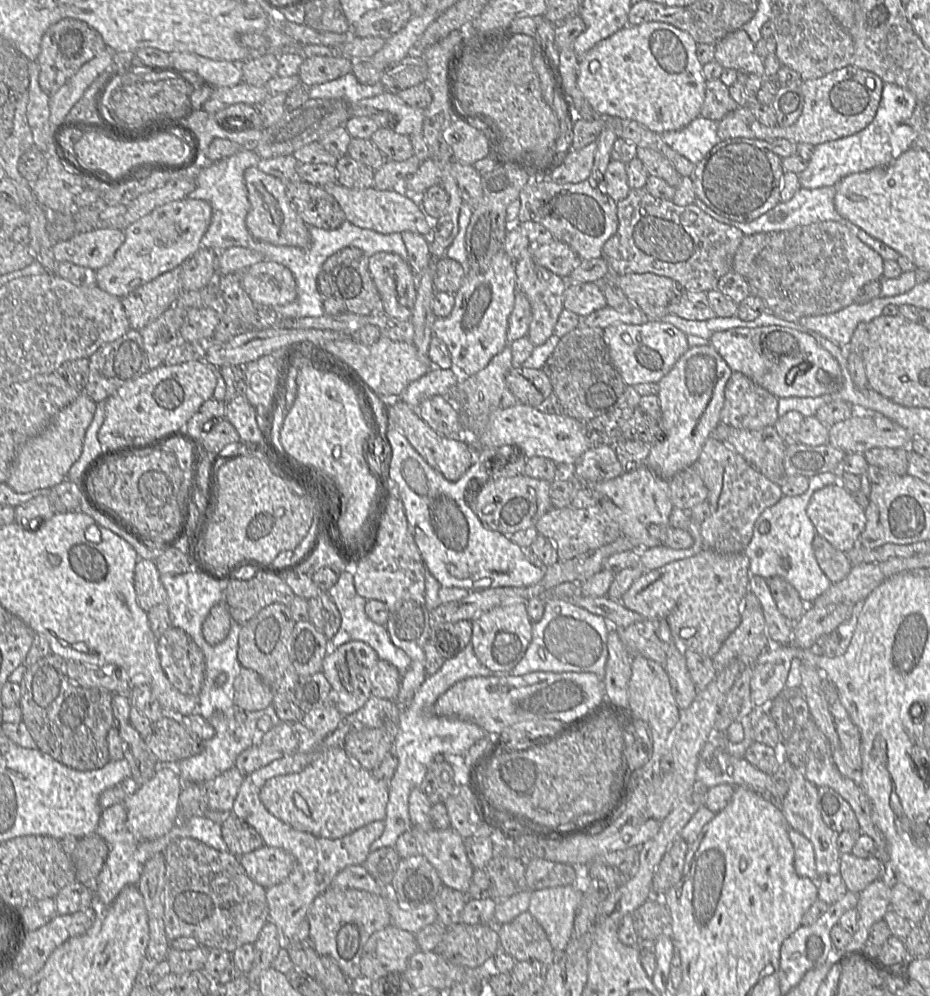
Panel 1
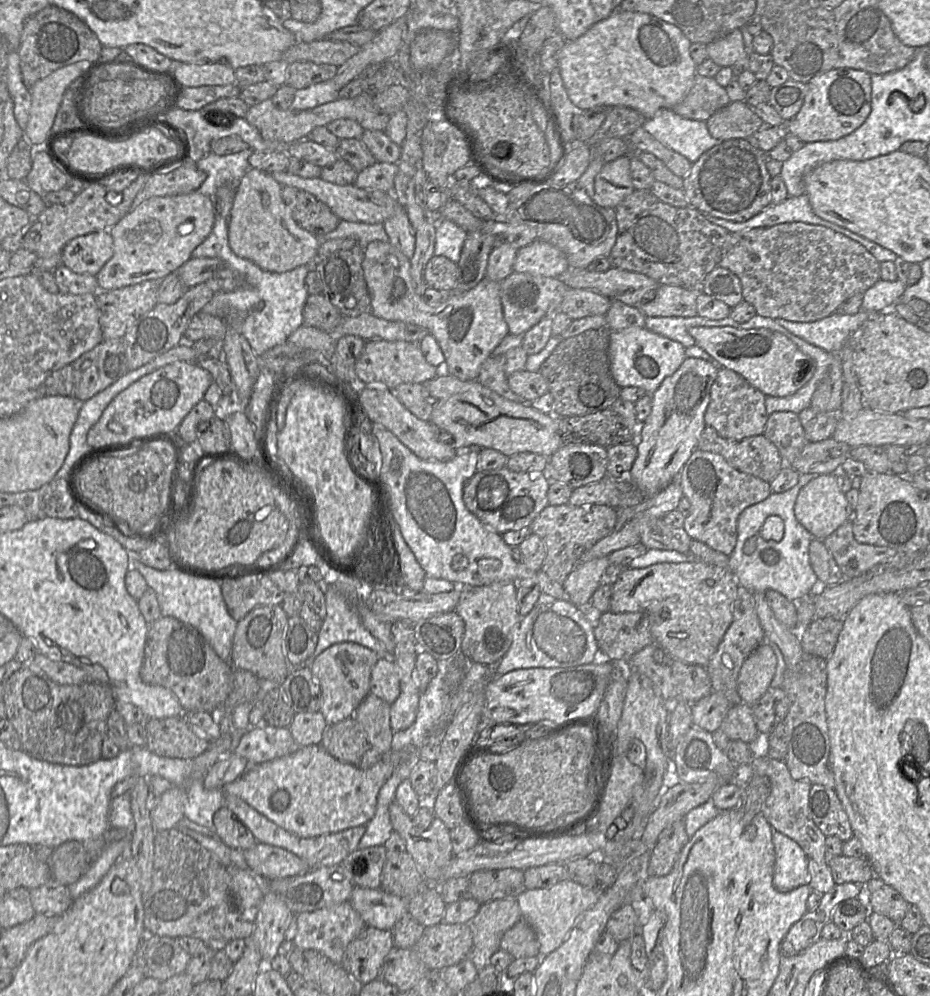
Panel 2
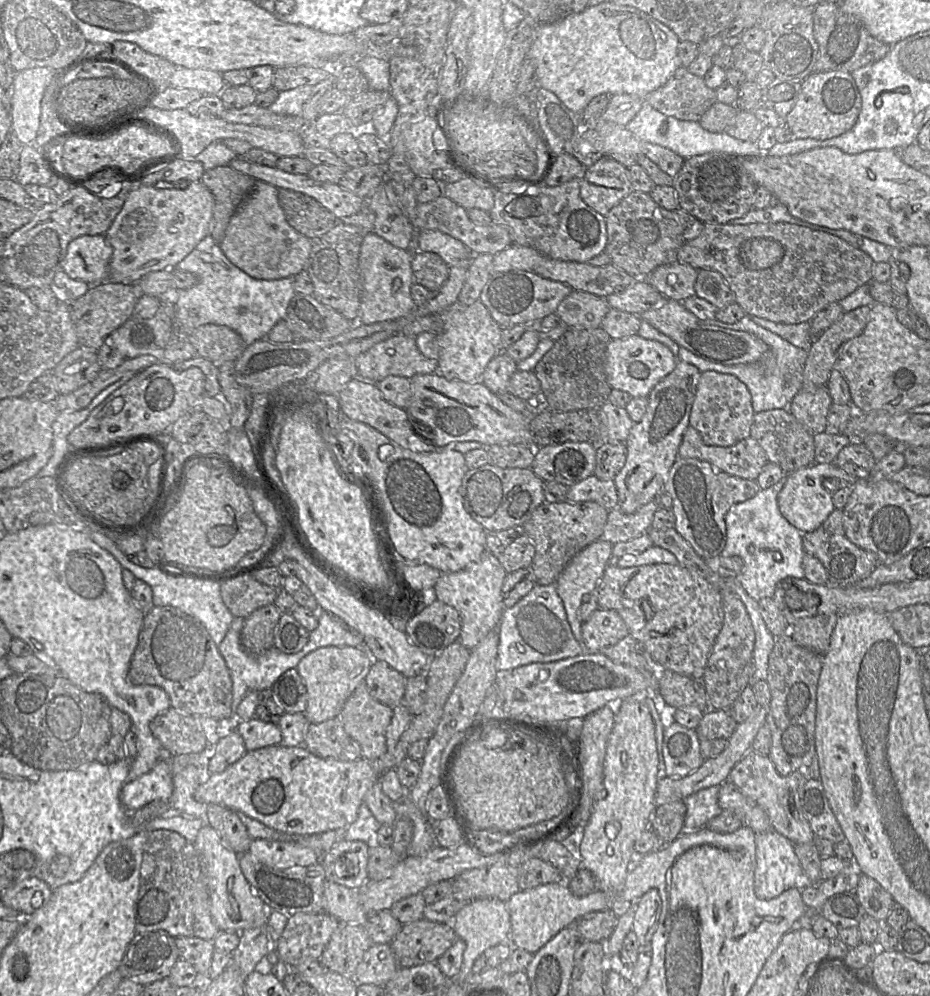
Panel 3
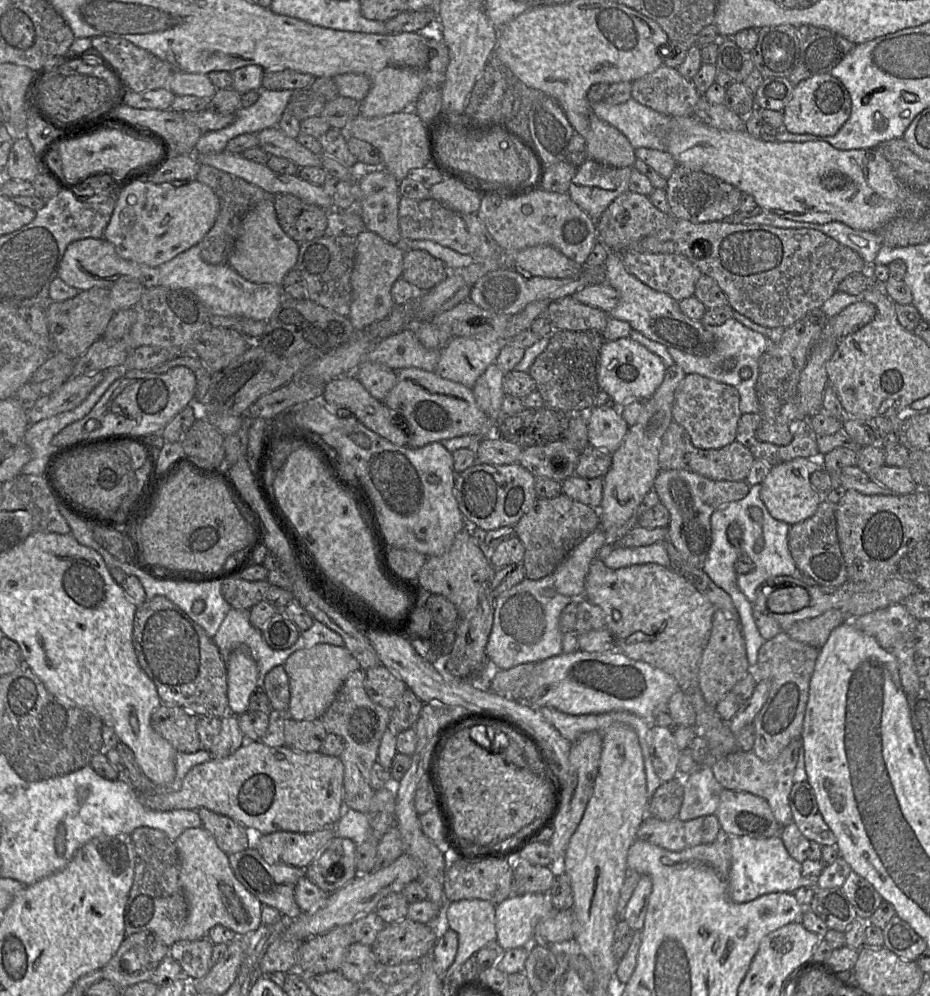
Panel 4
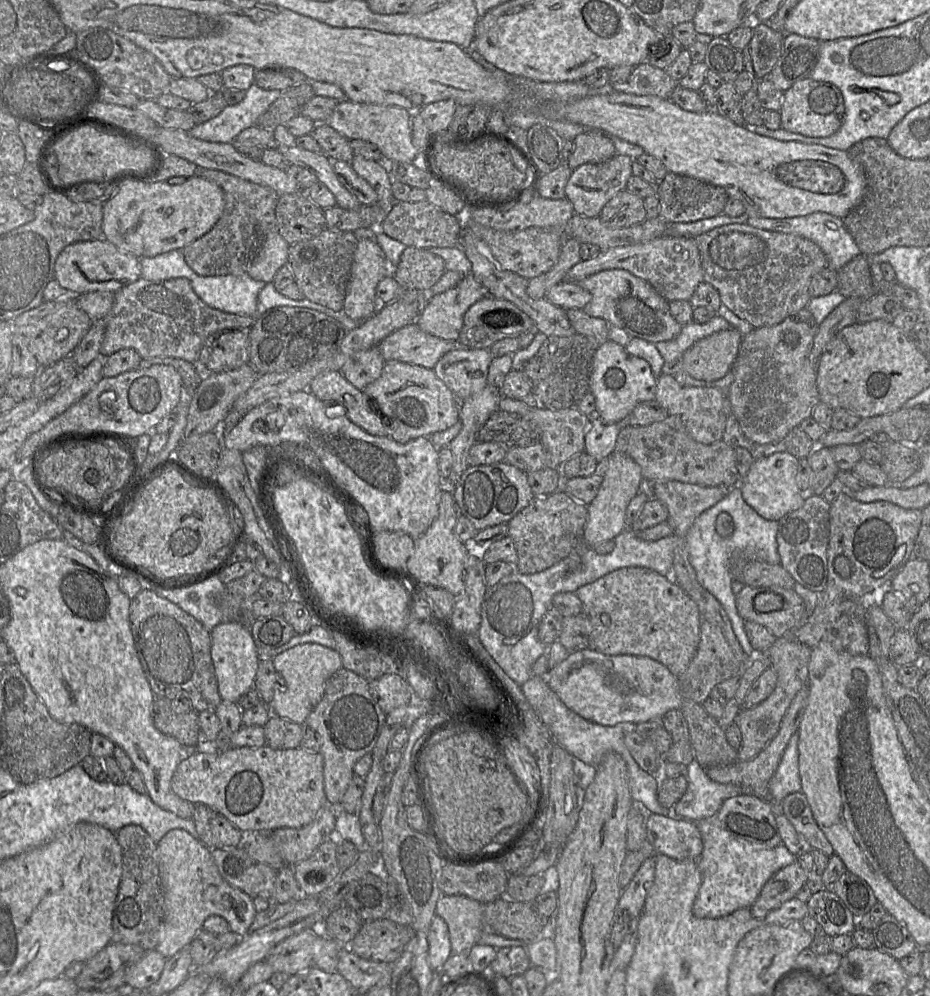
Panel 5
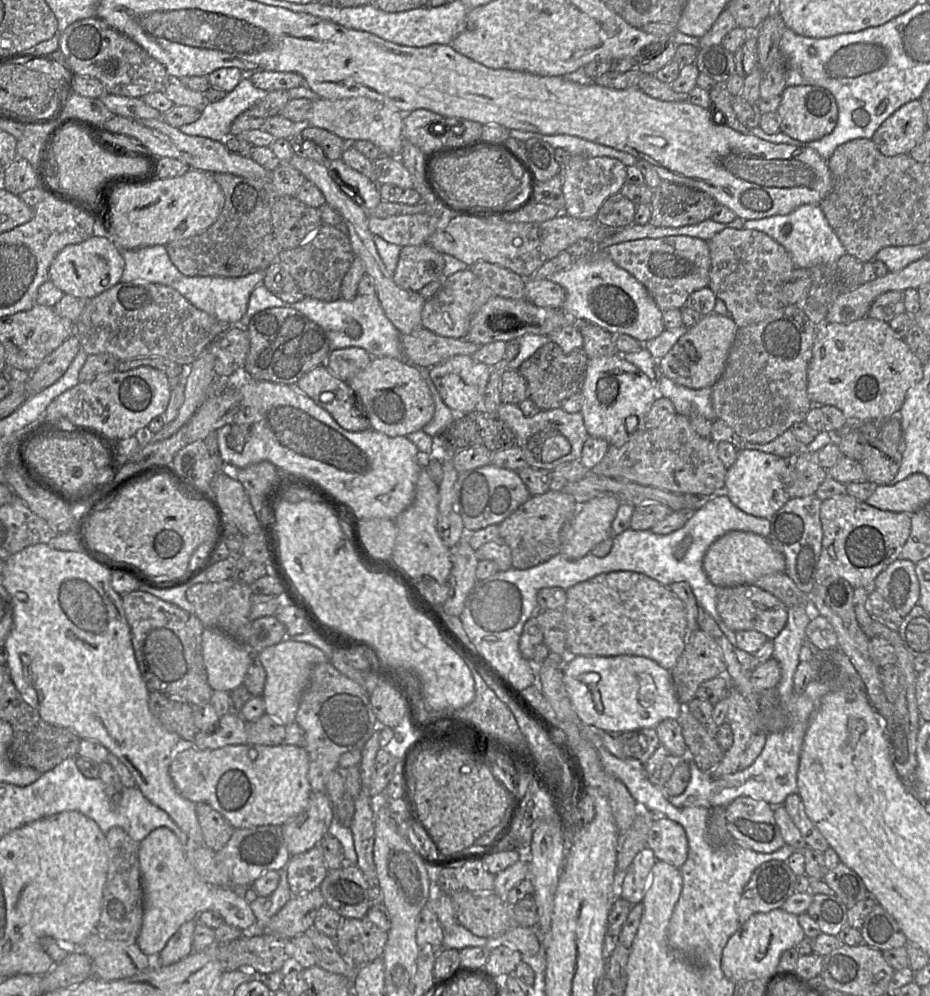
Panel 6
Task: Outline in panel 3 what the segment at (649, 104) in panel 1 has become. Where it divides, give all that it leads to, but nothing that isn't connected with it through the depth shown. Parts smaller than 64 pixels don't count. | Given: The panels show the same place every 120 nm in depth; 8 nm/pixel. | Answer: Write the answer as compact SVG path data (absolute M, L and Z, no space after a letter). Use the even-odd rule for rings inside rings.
M607 1L588 5L583 11L554 23L538 25L527 59L535 64L539 87L551 91L567 108L581 115L591 99L599 94L629 93L645 98L663 86L681 67L677 53L679 43L677 35L654 17L635 7Z

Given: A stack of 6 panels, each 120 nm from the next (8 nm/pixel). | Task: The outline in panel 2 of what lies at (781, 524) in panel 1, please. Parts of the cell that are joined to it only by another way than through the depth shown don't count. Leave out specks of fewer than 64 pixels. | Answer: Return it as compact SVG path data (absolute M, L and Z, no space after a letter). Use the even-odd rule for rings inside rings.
M800 474L798 483L791 489L782 493L772 492L763 501L751 505L741 512L737 520L736 546L732 554L729 556L729 569L734 573L739 586L745 587L753 594L757 592L765 593L767 590L775 590L796 604L801 598L813 594L819 587L821 587L821 584L811 567L809 559L809 546L813 540L813 536L797 521L794 514L794 505L799 491L818 475L819 474ZM769 516L778 516L783 520L784 535L779 541L765 540L759 534L764 521ZM767 550L773 550L777 554L778 560L774 560L774 556L772 555L772 561L769 561L768 555L770 554L764 553Z

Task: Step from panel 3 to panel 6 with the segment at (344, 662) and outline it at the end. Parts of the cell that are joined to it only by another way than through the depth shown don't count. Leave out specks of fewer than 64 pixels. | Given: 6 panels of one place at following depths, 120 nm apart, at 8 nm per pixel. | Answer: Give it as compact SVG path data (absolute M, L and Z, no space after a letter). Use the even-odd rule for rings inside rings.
M285 638L278 644L269 646L257 653L266 672L266 681L262 698L265 703L265 714L272 716L284 725L295 722L302 694L307 687L314 666L329 662L326 654L317 647L295 642Z

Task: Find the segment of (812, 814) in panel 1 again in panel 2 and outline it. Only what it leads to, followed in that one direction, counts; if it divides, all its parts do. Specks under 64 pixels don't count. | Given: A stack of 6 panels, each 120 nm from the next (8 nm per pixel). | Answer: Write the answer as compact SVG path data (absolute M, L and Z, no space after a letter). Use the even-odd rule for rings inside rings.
M756 755L749 766L753 774L766 776L770 780L771 792L765 801L761 814L772 829L798 843L809 859L828 863L825 846L827 836L815 824L810 811L809 793L812 784L807 780L794 780L784 761L775 760L768 755Z

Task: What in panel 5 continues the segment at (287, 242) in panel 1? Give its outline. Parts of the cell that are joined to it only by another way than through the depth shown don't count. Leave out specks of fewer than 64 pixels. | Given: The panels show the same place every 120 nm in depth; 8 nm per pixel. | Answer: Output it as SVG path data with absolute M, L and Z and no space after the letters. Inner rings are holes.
M277 228L271 230L248 268L247 275L266 284L272 282L276 272L287 264L289 246Z

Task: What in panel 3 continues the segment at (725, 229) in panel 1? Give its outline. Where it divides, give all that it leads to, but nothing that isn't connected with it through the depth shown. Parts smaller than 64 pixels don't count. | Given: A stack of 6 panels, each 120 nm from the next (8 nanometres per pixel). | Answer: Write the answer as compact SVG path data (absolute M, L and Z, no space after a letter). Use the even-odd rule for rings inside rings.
M631 192L607 214L607 244L605 251L617 268L639 278L655 268L678 261L678 250L685 242L685 231L698 219L678 208L666 210L648 193Z

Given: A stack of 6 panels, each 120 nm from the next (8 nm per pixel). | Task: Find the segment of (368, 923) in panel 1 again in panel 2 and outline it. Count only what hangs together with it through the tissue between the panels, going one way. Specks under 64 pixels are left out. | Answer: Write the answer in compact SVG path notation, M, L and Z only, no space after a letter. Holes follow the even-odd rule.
M349 901L331 907L299 913L295 916L295 920L297 933L292 940L294 948L316 950L338 965L341 965L349 943L367 927Z

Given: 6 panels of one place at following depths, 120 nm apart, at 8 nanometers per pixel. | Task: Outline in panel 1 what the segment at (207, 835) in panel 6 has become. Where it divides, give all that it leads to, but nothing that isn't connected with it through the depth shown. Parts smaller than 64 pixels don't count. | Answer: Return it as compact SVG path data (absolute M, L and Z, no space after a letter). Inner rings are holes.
M233 813L222 822L221 832L229 852L239 857L265 845L260 834Z

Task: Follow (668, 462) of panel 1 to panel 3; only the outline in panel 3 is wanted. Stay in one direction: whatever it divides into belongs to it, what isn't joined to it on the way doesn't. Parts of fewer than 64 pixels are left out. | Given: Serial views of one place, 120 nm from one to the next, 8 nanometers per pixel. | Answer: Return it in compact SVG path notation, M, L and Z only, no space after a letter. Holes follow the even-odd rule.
M679 361L675 369L664 377L648 395L648 405L642 419L634 423L624 442L626 462L613 478L618 494L617 508L626 514L655 500L663 488L672 465L678 458L678 448L689 426L697 385L701 372L692 364Z

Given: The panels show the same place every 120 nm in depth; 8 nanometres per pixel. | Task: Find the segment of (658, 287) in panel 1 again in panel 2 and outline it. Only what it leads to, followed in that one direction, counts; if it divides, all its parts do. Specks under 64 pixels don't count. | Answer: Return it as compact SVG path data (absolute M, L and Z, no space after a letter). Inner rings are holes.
M617 267L606 272L570 268L559 279L569 288L590 290L611 301L621 301L636 308L653 300L660 286L644 274Z

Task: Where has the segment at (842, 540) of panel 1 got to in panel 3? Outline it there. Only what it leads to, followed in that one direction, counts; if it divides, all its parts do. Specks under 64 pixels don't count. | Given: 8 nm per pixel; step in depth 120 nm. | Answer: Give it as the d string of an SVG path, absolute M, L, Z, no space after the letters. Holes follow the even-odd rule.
M814 463L805 468L790 472L784 478L784 485L777 495L777 503L782 516L802 533L811 532L820 527L835 509L832 494L822 485L824 478L835 477L853 486L858 479L846 473L836 463Z

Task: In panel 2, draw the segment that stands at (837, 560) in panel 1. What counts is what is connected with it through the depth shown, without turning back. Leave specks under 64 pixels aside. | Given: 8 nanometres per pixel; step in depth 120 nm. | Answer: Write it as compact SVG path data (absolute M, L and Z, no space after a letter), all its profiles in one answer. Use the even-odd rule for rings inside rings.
M813 538L809 546L810 564L821 586L834 586L844 580L844 576L823 540Z

